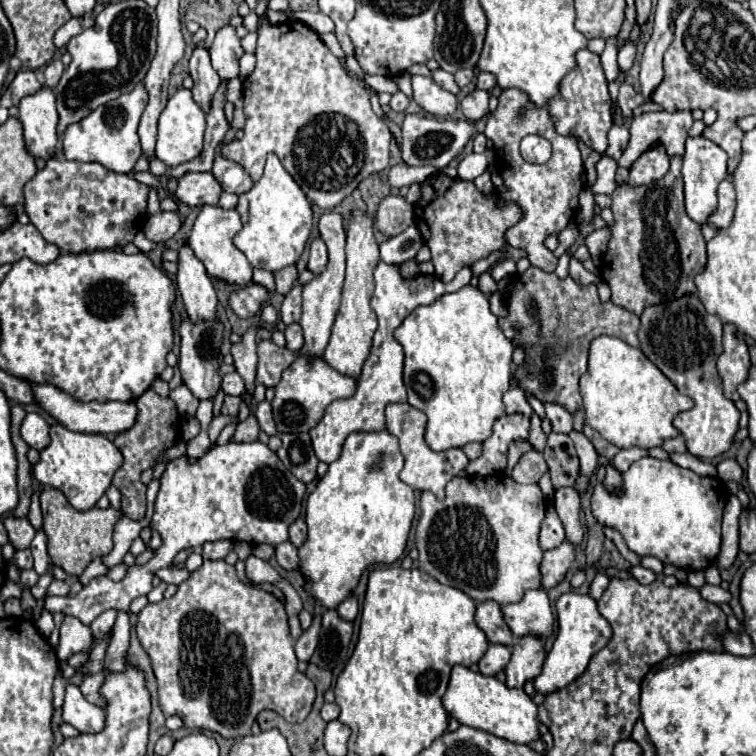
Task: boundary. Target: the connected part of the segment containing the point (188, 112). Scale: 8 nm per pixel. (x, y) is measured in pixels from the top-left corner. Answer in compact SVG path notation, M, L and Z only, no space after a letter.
M180 87L168 99L168 105L158 119L158 141L156 141L156 151L154 151L156 157L160 161L164 161L170 169L180 165L180 163L192 161L202 151L204 129L206 129L206 113L192 99L192 91L186 89L186 87Z

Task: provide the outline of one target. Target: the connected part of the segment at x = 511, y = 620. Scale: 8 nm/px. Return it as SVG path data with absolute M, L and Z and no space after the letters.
M528 589L518 603L500 607L504 621L516 637L538 635L548 637L552 633L554 615L544 589Z

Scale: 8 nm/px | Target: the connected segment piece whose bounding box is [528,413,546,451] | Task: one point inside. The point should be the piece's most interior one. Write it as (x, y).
(537, 438)

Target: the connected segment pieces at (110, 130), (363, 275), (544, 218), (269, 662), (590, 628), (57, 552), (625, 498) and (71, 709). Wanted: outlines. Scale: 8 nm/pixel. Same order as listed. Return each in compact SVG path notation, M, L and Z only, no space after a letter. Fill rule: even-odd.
M138 85L132 93L120 95L118 99L108 101L106 105L94 109L82 121L68 125L62 137L64 157L82 163L96 161L114 173L130 173L138 157L142 155L140 139L138 139L138 121L146 103L148 103L148 93L144 91L142 85Z
M354 211L348 231L346 231L346 281L342 291L342 305L336 315L330 343L322 355L322 359L342 375L358 379L364 361L372 349L372 337L378 327L376 315L370 309L370 297L374 291L374 267L378 261L378 243L374 239L374 223L366 213Z
M506 89L498 101L498 109L488 115L484 135L494 141L494 149L500 161L500 175L508 187L508 191L500 193L500 197L518 203L524 211L522 221L506 231L506 243L524 249L534 267L542 271L554 271L558 259L544 247L544 239L550 233L566 229L578 211L578 195L582 191L582 157L578 141L574 137L560 137L554 131L546 107L532 105L528 93L520 89ZM530 133L546 137L552 143L552 157L542 165L526 163L520 155L520 141Z
M206 559L178 585L176 595L146 605L138 613L136 633L152 659L164 715L178 715L190 729L218 731L224 737L244 737L250 733L256 715L264 709L278 713L290 723L304 721L312 709L316 689L314 683L296 669L298 659L294 655L294 639L290 637L284 605L272 593L242 583L234 565L222 559Z
M564 593L556 601L556 611L558 611L558 633L556 633L552 651L544 661L542 673L534 679L534 689L542 695L548 695L556 689L564 689L576 677L580 677L586 671L592 655L596 655L612 635L608 621L598 613L596 601L590 595Z
M52 487L40 493L40 501L42 501L42 515L44 515L42 529L48 537L48 555L52 563L62 567L68 575L82 575L82 571L94 557L104 557L112 551L114 547L112 533L114 533L116 521L120 519L120 511L112 507L108 509L92 507L90 511L80 513L66 501L62 491Z
M642 457L622 473L620 491L612 493L598 483L590 505L598 523L616 529L636 555L652 555L664 565L702 571L716 561L720 551L720 523L728 495L726 485L716 477L698 477L672 461Z
M78 685L66 687L62 719L76 727L80 733L98 733L104 727L104 711L98 705L86 701Z

